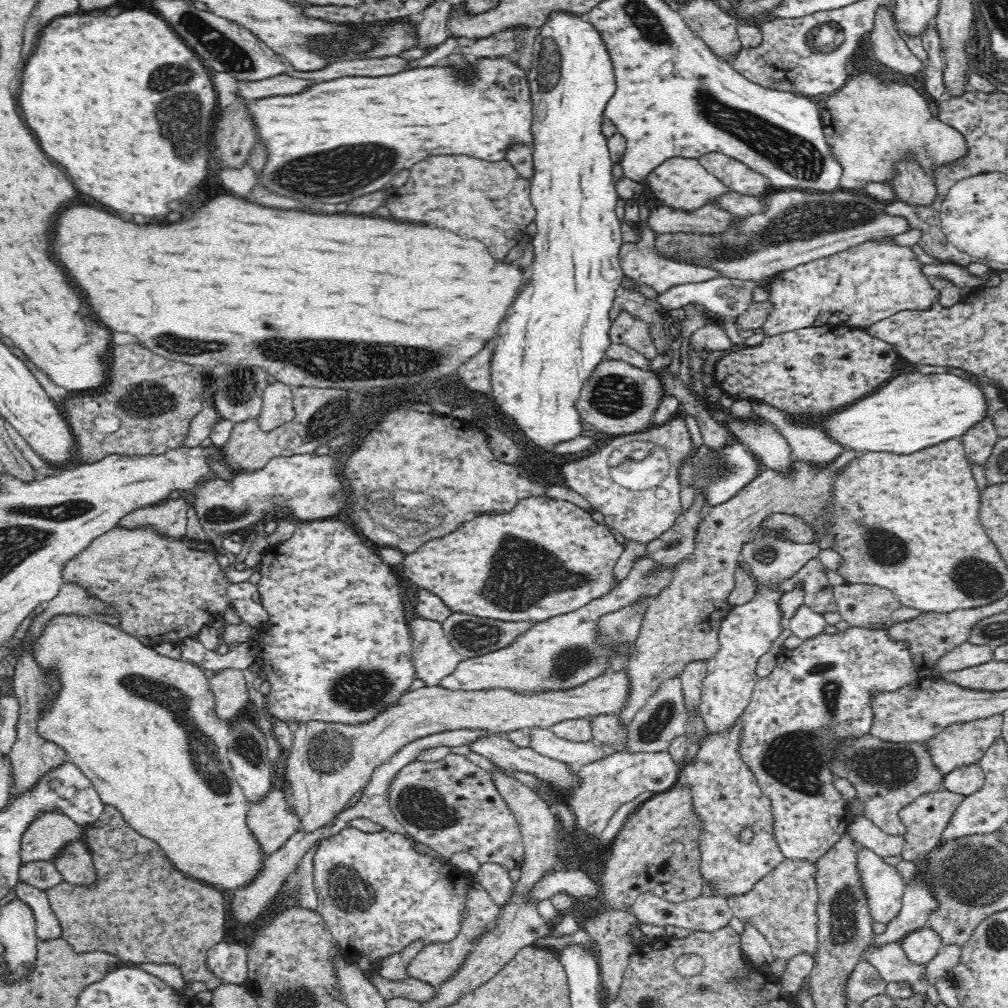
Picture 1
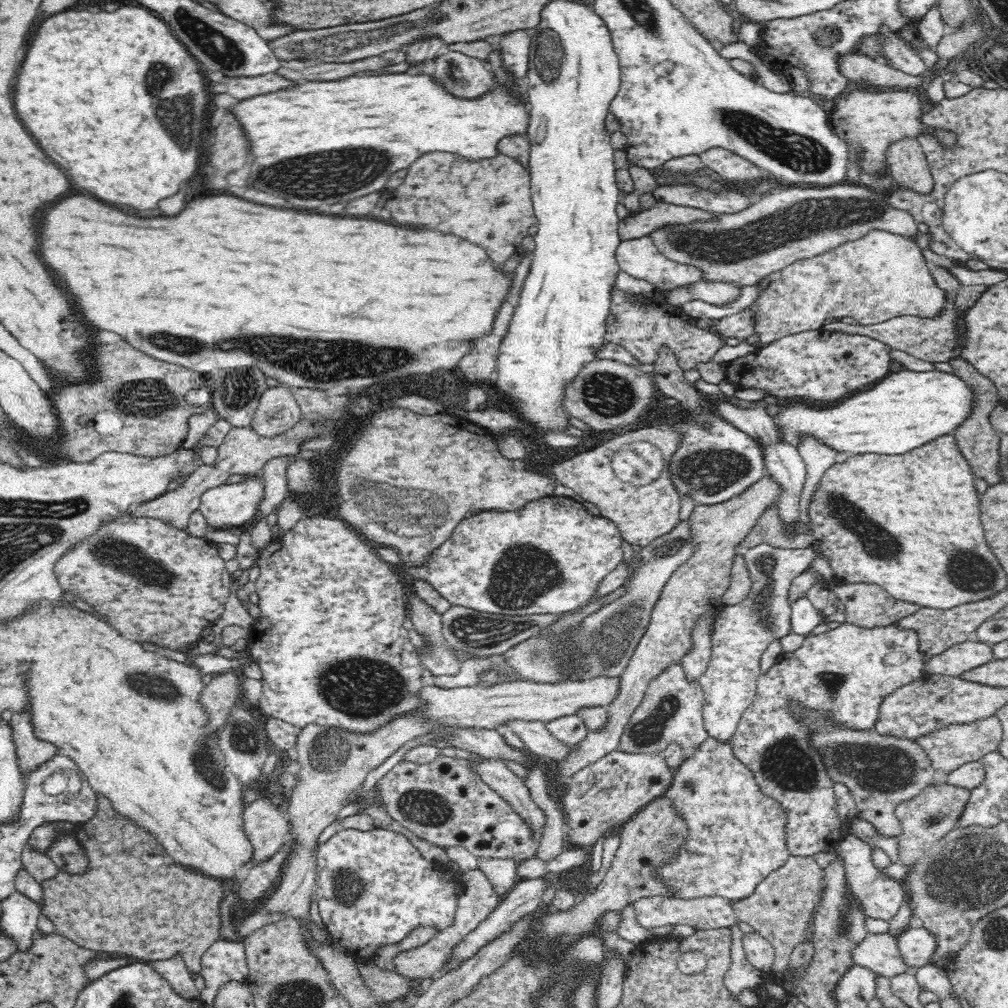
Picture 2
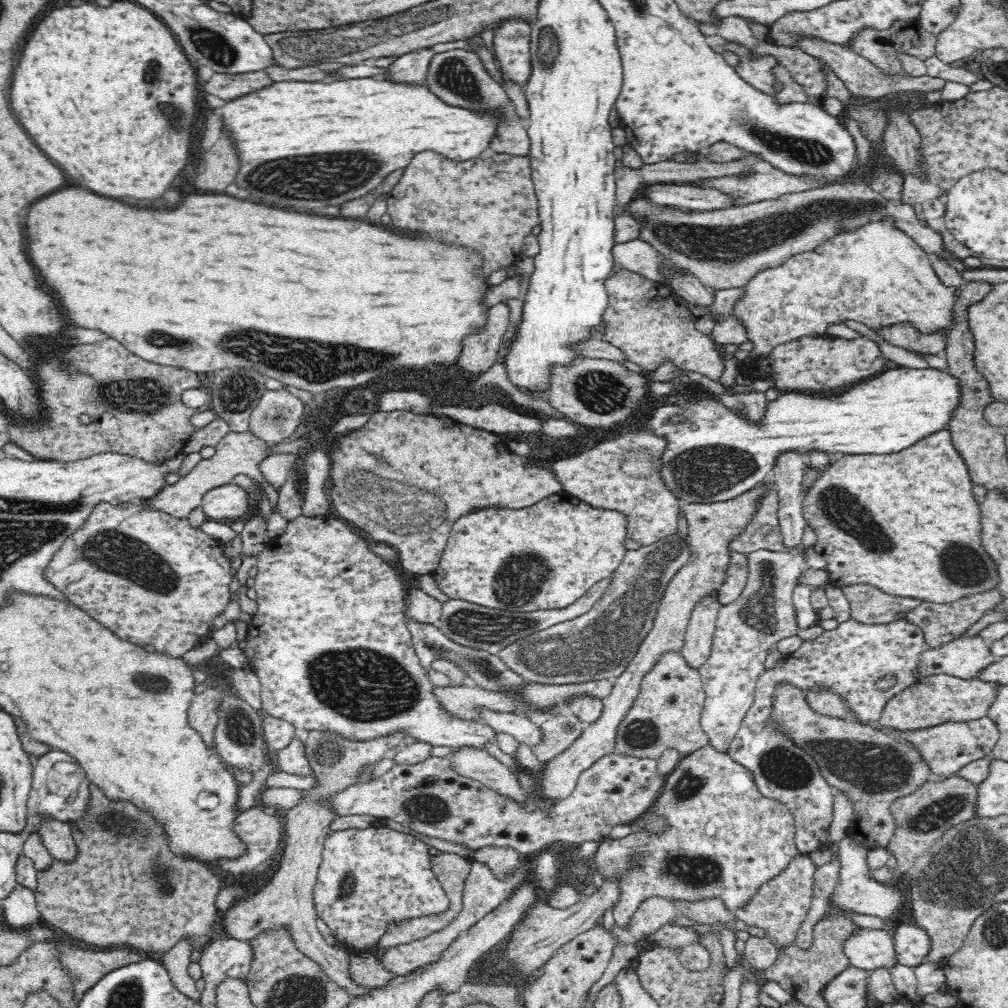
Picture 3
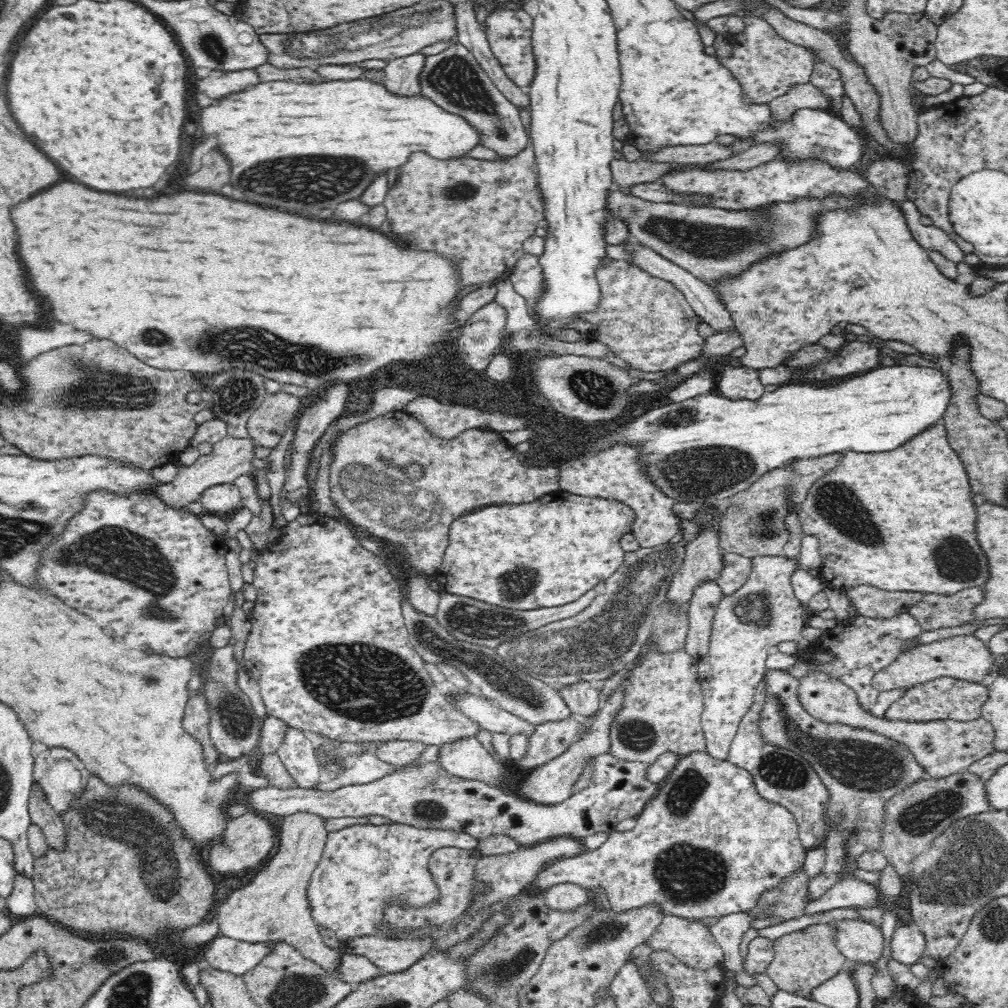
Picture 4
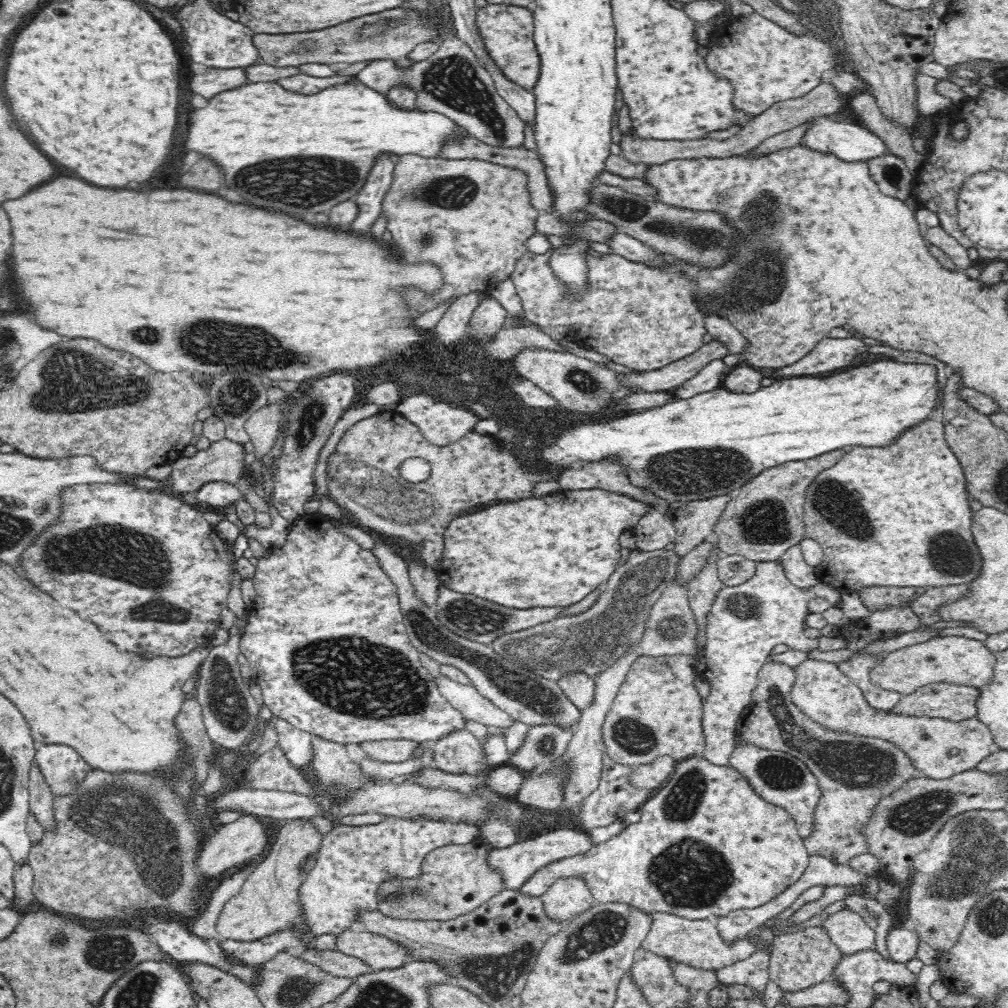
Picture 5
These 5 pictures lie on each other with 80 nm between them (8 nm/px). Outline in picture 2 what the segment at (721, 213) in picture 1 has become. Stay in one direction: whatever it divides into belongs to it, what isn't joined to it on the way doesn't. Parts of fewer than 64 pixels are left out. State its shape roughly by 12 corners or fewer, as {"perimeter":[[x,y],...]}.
{"perimeter":[[659,203],[620,220],[622,241],[664,224],[710,220],[702,209]]}

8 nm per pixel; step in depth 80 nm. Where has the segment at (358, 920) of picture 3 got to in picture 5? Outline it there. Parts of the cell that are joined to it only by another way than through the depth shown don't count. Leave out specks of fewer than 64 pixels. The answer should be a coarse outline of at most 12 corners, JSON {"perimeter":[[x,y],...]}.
{"perimeter":[[423,816],[341,825],[298,886],[298,922],[221,947],[244,965],[340,934],[390,876],[476,824]]}

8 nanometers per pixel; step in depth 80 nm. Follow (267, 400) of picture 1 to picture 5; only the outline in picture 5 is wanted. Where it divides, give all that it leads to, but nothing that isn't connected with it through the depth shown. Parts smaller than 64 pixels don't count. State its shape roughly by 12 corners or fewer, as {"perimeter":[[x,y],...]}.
{"perimeter":[[284,404],[264,405],[244,424],[258,457],[279,436]]}

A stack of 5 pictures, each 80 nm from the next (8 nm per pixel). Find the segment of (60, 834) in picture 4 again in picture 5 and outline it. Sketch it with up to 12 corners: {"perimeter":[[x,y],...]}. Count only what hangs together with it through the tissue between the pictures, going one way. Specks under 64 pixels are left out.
{"perimeter":[[36,760],[28,778],[29,810],[54,828],[54,794]]}

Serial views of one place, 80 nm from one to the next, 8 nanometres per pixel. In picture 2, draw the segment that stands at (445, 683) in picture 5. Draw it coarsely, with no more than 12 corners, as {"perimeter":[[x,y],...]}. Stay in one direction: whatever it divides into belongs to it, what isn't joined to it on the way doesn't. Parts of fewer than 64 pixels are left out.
{"perimeter":[[506,720],[523,748],[549,761],[571,747],[552,737],[542,721]]}

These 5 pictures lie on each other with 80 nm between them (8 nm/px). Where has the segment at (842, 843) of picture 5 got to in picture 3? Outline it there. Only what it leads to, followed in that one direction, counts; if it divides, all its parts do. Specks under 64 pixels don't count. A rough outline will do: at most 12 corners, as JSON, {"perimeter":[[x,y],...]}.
{"perimeter":[[774,686],[770,719],[852,803],[847,836],[886,846],[890,804],[930,767],[902,737]]}

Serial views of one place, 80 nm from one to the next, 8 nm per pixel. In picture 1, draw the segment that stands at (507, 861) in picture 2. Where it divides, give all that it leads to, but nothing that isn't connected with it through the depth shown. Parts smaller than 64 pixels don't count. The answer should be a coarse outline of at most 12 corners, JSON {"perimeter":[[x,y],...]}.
{"perimeter":[[482,862],[475,878],[502,907],[515,882],[510,868]]}

